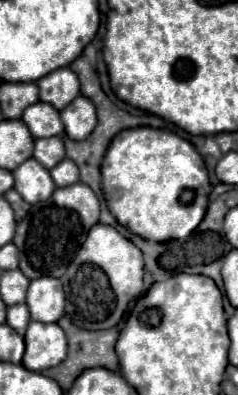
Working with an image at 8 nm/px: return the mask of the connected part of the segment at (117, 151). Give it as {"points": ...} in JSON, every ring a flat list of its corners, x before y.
{"points":[[152,127,121,130,101,164,102,192,111,214,133,234,153,240,183,240,203,220,211,182,195,146,175,132]]}

